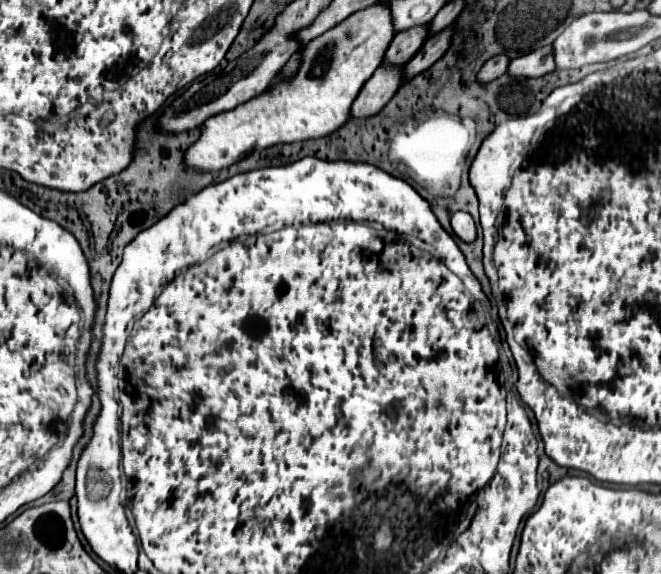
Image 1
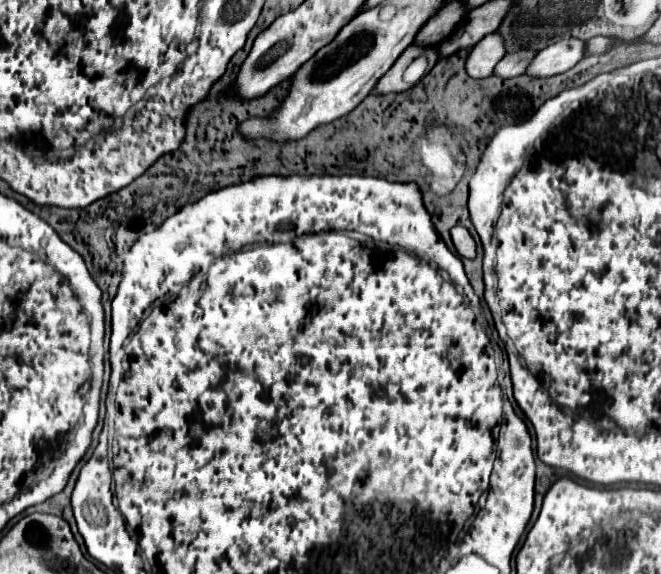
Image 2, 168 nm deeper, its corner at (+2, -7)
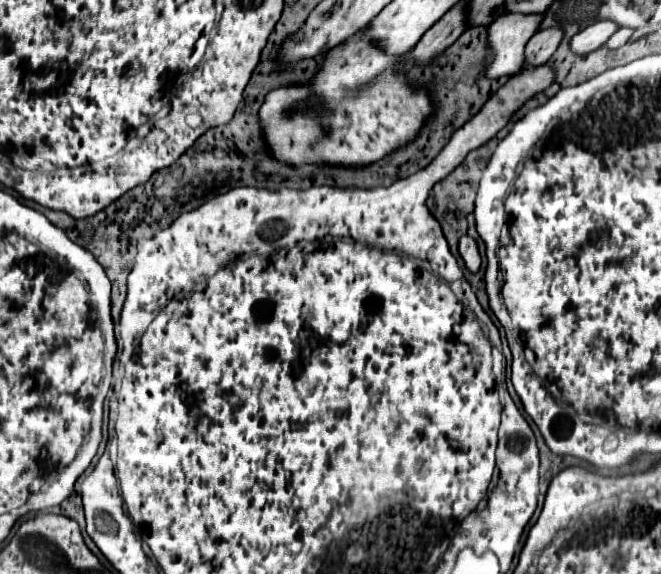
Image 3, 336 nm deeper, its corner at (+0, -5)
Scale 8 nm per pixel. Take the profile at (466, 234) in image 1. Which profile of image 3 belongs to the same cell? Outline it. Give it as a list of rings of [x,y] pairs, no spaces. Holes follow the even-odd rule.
[[[463,236],[459,240],[459,254],[461,254],[467,270],[475,274],[479,270],[479,266],[481,266],[481,256],[479,256],[479,250],[477,250],[475,240],[469,238],[469,236]]]

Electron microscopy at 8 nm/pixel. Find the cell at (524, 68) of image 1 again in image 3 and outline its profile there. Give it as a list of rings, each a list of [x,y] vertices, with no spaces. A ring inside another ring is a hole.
[[[599,20],[599,22],[587,26],[585,30],[581,30],[577,36],[573,36],[571,50],[575,54],[589,54],[589,52],[601,48],[617,30],[619,30],[619,26],[615,22]]]

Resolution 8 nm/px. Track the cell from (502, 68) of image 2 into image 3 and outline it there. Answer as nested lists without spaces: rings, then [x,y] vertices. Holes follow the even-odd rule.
[[[561,28],[539,30],[525,48],[525,64],[545,64],[563,40]]]

